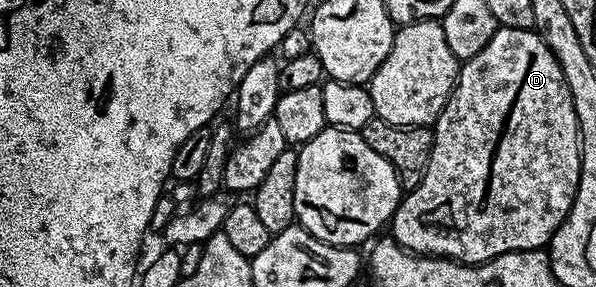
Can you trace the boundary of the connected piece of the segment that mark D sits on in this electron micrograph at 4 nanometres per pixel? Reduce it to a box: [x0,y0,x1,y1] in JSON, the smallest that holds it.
[390,26,580,262]

